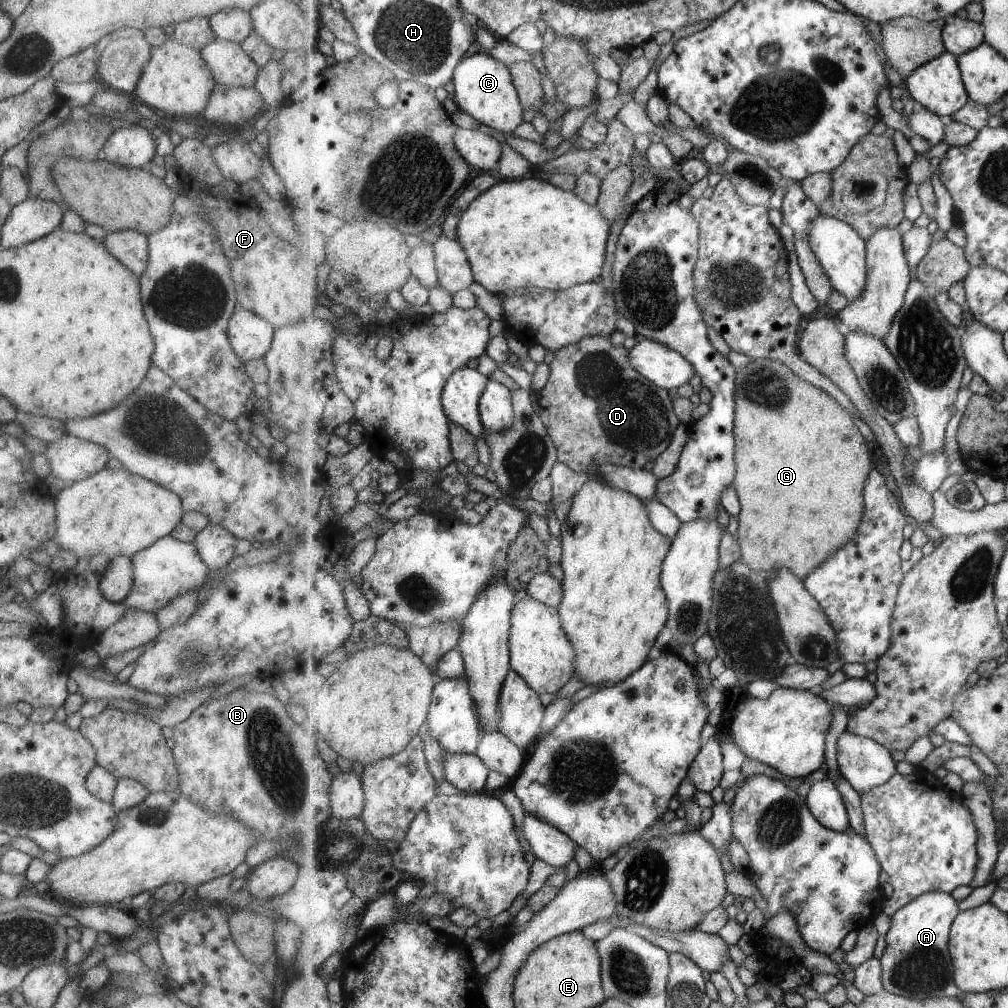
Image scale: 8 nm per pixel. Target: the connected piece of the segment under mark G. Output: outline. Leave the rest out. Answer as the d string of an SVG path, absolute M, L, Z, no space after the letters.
M752 359L736 372L736 477L732 482L738 490L742 511L738 516L739 540L741 546L742 563L754 571L771 574L775 569L785 567L792 570L804 580L814 570L828 560L830 554L836 553L856 537L866 509L864 490L873 466L873 451L869 448L865 436L861 434L859 426L851 418L848 410L832 395L821 387L815 386L808 380L801 378L782 362L769 359Z

